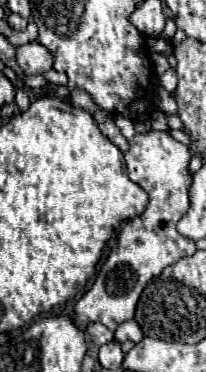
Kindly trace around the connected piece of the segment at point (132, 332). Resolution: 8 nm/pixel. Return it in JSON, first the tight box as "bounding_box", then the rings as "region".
{"bounding_box":[114,319,144,343],"region":[[[130,319],[130,321],[124,321],[116,331],[114,331],[114,337],[116,337],[116,341],[126,341],[126,339],[130,339],[130,341],[134,341],[134,343],[140,343],[142,339],[144,339],[144,333],[142,333],[142,329],[140,329],[140,325],[134,321],[134,319]]]}

